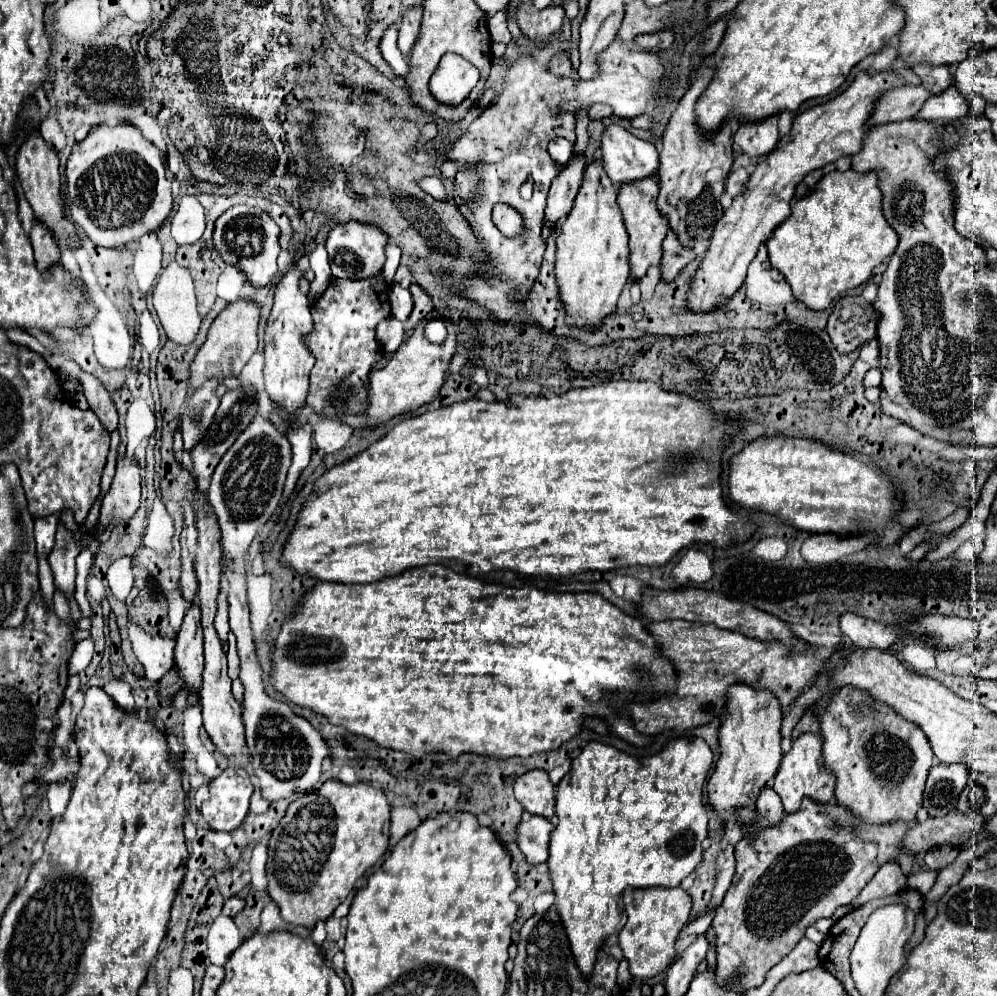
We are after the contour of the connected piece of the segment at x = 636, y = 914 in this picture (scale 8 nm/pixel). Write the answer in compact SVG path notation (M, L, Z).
M630 888L624 892L624 910L628 922L618 936L618 946L630 964L630 974L640 980L650 980L672 964L678 934L688 924L692 900L682 888Z

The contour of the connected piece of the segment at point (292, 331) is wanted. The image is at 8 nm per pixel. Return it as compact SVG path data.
M298 266L280 280L274 294L274 308L268 318L266 326L266 364L264 364L264 384L266 394L278 408L288 414L288 420L294 420L298 408L306 406L308 394L308 378L314 366L314 356L308 352L304 344L304 336L312 330L312 316L310 316L310 302L308 302L308 280L302 276Z

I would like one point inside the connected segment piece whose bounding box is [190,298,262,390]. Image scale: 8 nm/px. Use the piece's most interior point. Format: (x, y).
(233, 337)

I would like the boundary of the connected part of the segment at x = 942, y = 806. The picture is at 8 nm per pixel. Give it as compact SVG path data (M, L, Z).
M938 764L930 768L926 790L924 790L924 808L930 816L946 816L946 812L954 810L958 804L958 796L962 794L968 782L968 768L966 764Z

